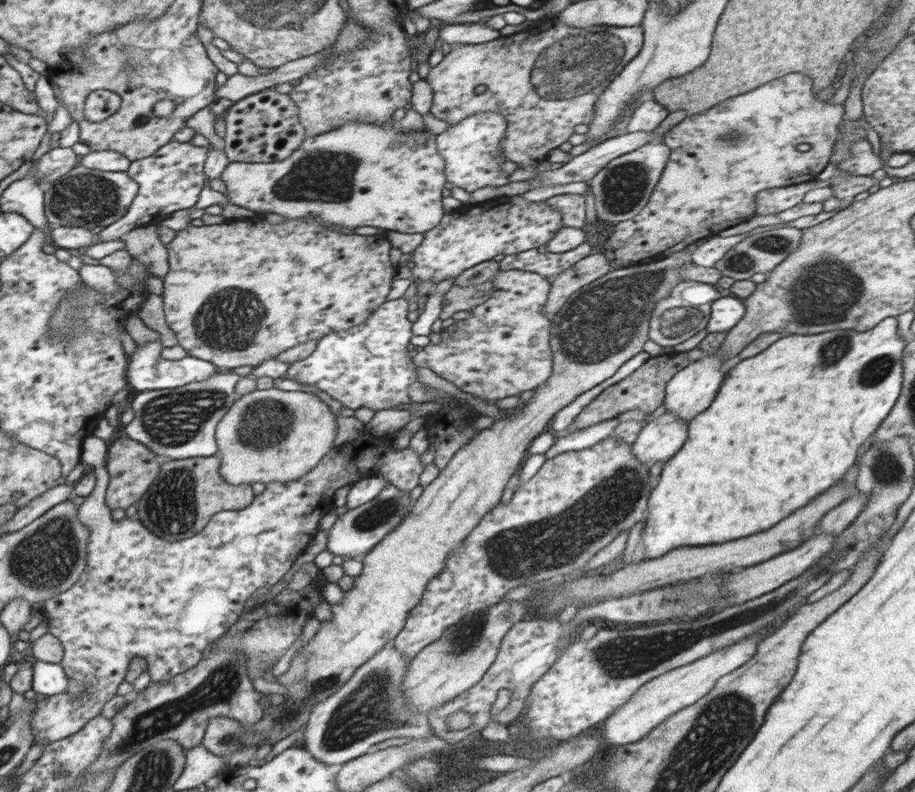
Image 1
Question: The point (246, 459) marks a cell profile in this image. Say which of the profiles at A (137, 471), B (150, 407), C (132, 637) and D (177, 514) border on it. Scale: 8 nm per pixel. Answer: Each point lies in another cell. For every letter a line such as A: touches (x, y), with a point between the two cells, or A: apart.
A: apart
B: touches (219, 422)
C: touches (304, 474)
D: touches (227, 481)

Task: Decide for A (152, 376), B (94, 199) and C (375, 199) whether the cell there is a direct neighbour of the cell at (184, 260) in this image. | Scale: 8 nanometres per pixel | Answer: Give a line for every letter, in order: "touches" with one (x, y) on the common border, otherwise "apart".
A: touches (205, 360)
B: apart
C: touches (295, 217)

